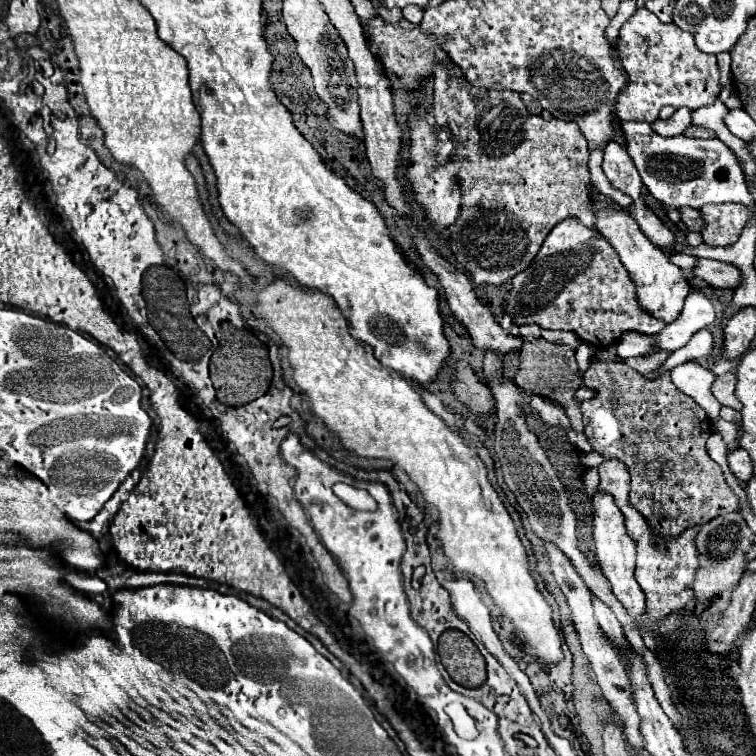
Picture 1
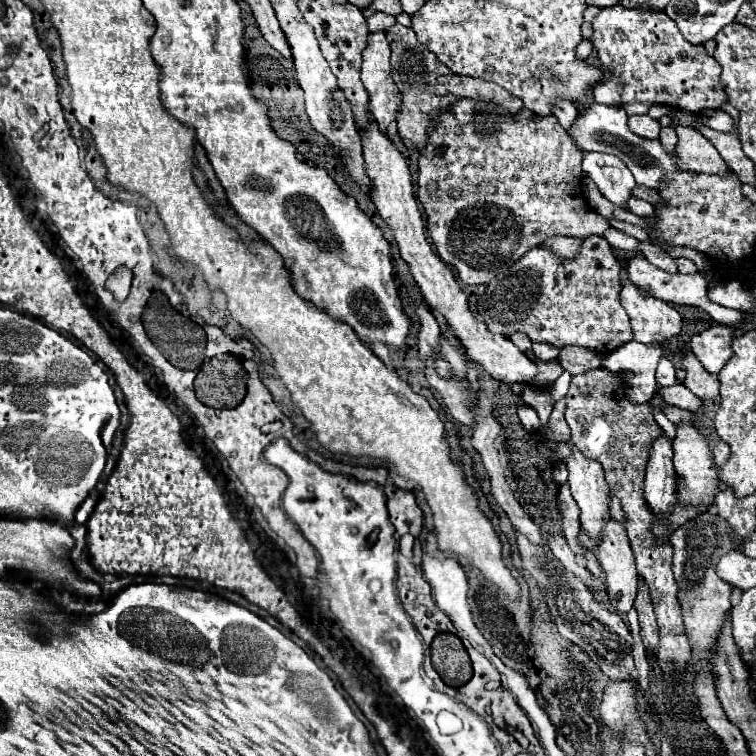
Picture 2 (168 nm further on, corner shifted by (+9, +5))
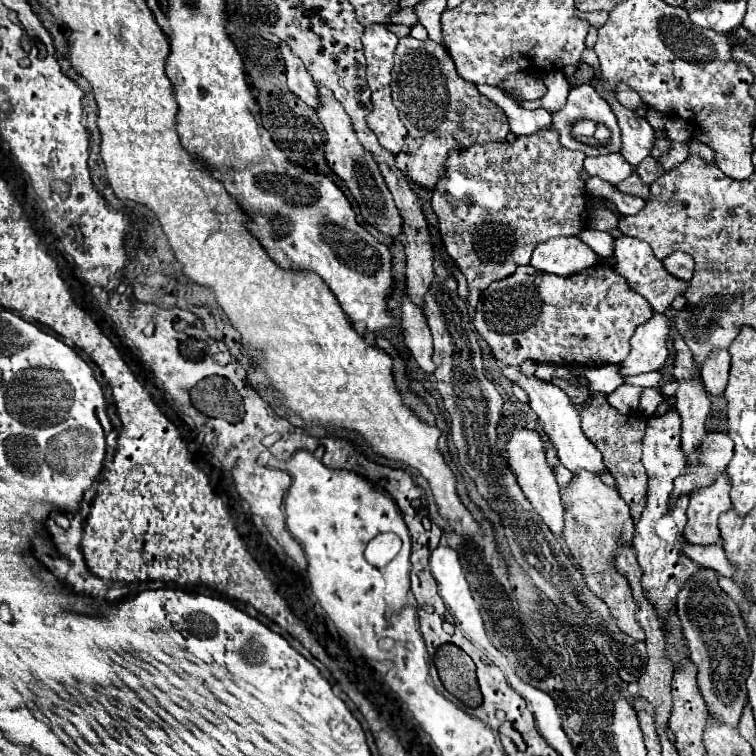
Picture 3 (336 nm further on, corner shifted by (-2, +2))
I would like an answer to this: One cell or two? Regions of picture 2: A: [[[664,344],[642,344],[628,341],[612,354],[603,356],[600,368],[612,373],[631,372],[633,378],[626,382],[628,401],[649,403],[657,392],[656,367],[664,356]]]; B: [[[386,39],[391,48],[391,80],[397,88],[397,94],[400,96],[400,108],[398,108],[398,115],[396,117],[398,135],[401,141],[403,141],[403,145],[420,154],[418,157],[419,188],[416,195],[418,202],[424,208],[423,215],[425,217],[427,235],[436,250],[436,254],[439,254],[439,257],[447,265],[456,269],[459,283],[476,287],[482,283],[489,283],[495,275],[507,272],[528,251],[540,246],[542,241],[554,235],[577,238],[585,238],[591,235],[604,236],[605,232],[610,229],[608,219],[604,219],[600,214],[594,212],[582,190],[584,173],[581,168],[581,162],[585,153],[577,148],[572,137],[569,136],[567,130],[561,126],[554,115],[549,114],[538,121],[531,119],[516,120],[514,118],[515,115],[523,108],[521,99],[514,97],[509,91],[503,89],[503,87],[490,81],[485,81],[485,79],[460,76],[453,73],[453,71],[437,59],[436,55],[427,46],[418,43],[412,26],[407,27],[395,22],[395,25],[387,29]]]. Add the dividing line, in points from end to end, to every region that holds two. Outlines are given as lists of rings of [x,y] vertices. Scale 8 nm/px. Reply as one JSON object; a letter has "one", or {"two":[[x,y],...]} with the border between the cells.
{"A":"one","B":{"two":[[514,116],[492,101],[460,98],[438,117],[428,132],[421,154]]}}

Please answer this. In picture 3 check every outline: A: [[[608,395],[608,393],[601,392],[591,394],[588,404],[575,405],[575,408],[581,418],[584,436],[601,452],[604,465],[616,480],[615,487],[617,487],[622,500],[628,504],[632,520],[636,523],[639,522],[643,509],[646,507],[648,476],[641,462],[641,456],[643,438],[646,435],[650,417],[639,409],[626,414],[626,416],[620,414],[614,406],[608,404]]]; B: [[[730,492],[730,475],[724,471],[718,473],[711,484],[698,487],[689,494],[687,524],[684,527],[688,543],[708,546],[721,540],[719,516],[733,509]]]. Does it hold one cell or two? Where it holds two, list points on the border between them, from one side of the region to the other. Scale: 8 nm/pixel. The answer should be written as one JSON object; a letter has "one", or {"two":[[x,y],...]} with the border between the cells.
{"A":"one","B":"one"}

